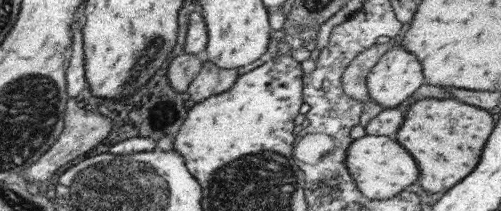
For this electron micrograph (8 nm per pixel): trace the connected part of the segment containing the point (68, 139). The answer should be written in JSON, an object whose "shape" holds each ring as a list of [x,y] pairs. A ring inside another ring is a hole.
{"shape":[[[74,98],[66,100],[65,113],[63,116],[64,124],[62,131],[53,144],[44,152],[40,158],[36,159],[32,165],[24,169],[20,176],[24,178],[24,182],[39,182],[49,179],[59,166],[64,166],[66,162],[70,162],[73,158],[88,152],[90,149],[96,147],[100,141],[106,138],[106,135],[112,129],[111,119],[107,115],[102,115],[96,111],[84,110],[75,104]],[[106,116],[106,118],[104,118]]]}

